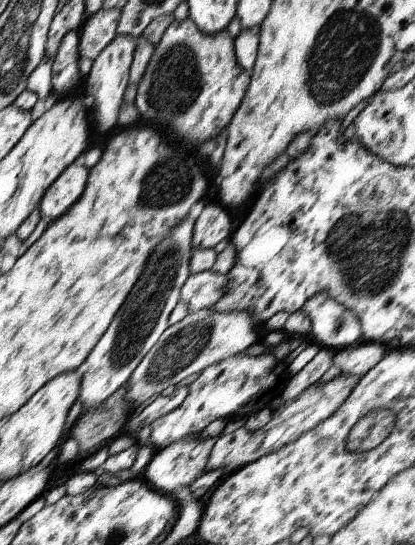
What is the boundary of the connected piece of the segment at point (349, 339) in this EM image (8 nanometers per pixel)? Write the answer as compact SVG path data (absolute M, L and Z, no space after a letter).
M318 291L303 306L311 311L312 341L334 352L361 341L359 318L326 291Z

